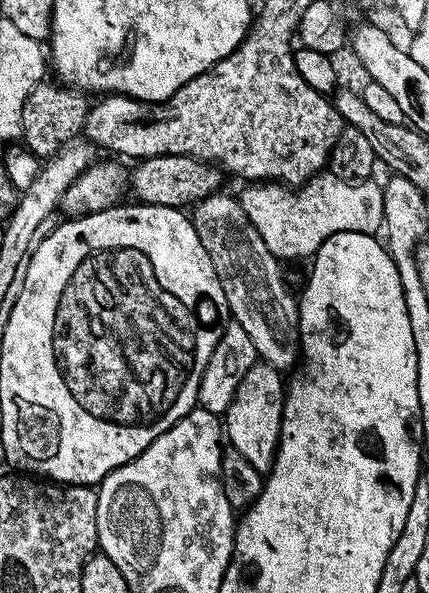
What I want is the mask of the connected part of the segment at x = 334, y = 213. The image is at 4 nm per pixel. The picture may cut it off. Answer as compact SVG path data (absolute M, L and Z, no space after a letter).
M323 171L298 187L282 183L251 183L246 187L243 194L238 194L239 206L257 227L257 235L265 239L265 247L280 259L310 258L325 239L338 233L375 235L384 228L383 185L375 179L346 181Z

